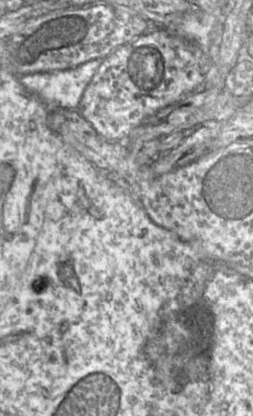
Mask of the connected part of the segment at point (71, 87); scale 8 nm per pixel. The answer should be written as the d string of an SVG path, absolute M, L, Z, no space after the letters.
M101 58L93 59L73 68L26 74L18 78L20 83L41 102L43 102L49 111L50 109L76 110L86 87L92 80L102 62L103 59Z

